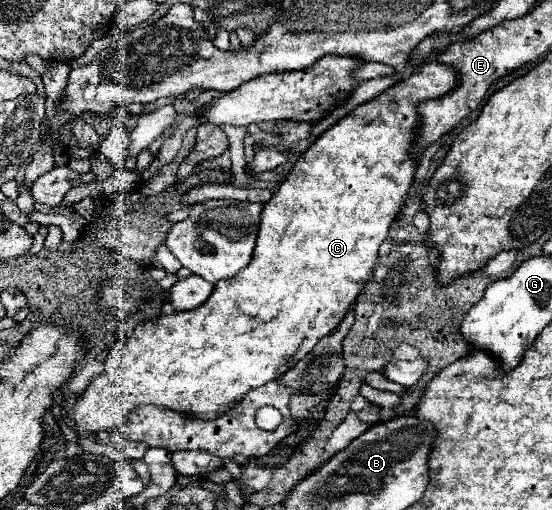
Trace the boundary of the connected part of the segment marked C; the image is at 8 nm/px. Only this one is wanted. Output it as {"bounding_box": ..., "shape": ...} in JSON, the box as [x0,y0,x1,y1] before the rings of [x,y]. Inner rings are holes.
{"bounding_box":[69,60,459,434],"shape":[[[437,60],[425,62],[407,80],[393,84],[325,130],[293,164],[279,190],[265,204],[251,264],[235,278],[219,280],[207,302],[199,308],[161,314],[153,318],[151,324],[143,322],[121,348],[111,348],[103,374],[89,382],[79,402],[69,410],[77,432],[95,434],[121,426],[125,416],[141,404],[157,404],[199,420],[215,420],[241,402],[253,388],[285,374],[293,364],[303,360],[323,336],[333,334],[369,282],[379,258],[379,246],[389,236],[389,228],[415,178],[417,160],[409,152],[419,124],[417,106],[423,100],[445,96],[445,92],[457,88],[457,82],[459,76],[453,66]]]}

